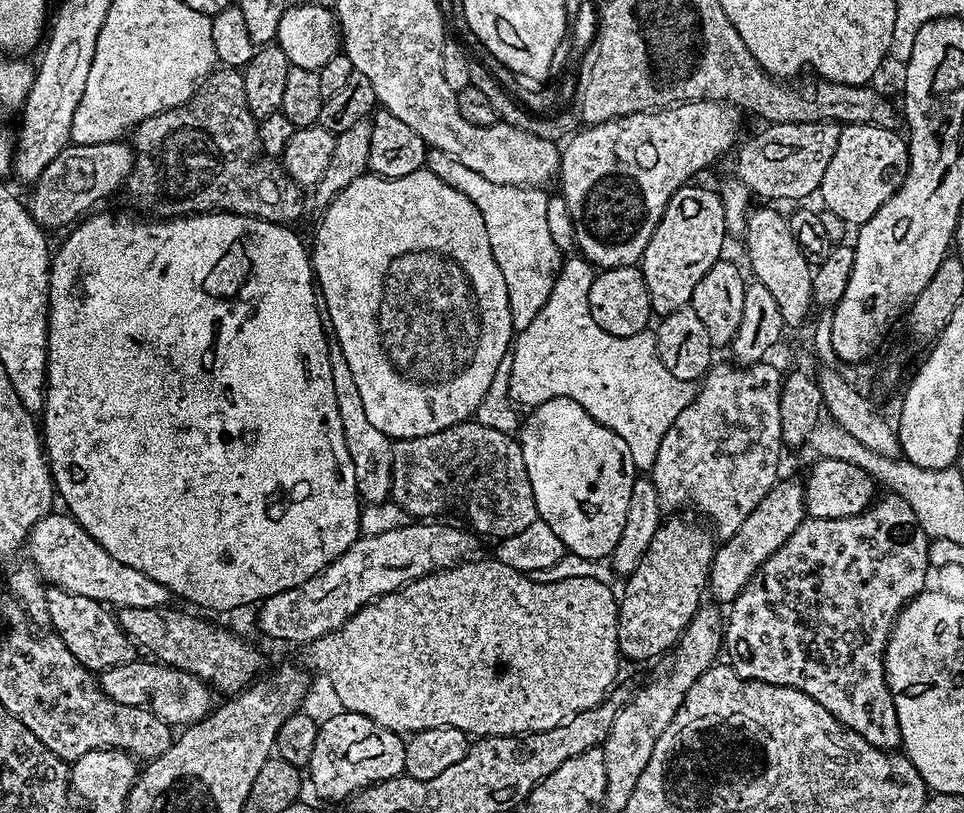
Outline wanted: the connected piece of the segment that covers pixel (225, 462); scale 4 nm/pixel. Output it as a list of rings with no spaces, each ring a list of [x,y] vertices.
[[[210,212],[210,213],[207,213],[207,214],[193,214],[193,215],[191,215],[191,216],[178,216],[178,217],[175,217],[175,218],[160,218],[160,219],[157,219],[157,220],[156,220],[156,221],[155,221],[155,222],[152,222],[152,223],[156,223],[156,224],[143,224],[143,222],[142,222],[142,221],[140,221],[140,220],[135,220],[135,218],[134,218],[134,217],[132,217],[132,216],[96,216],[96,217],[94,217],[94,218],[93,218],[93,220],[92,220],[92,221],[90,221],[90,222],[89,222],[89,224],[88,224],[88,228],[78,228],[78,227],[79,227],[79,226],[76,226],[76,227],[73,227],[73,228],[72,228],[72,229],[71,229],[71,231],[69,231],[69,232],[68,232],[68,233],[70,233],[70,232],[72,232],[72,231],[73,231],[73,232],[72,232],[72,233],[70,233],[70,234],[69,234],[69,236],[68,236],[68,237],[66,237],[66,238],[65,238],[65,240],[64,240],[64,241],[62,241],[62,242],[61,242],[61,244],[60,244],[60,249],[58,249],[58,250],[57,250],[57,252],[56,252],[56,249],[55,249],[55,252],[54,252],[54,255],[53,255],[53,256],[52,256],[52,257],[51,257],[51,260],[50,260],[50,267],[49,267],[49,269],[48,269],[48,389],[46,389],[46,391],[44,391],[44,411],[43,411],[43,413],[42,413],[42,443],[43,443],[43,445],[44,445],[44,451],[45,451],[45,453],[46,453],[46,455],[47,455],[47,458],[48,458],[48,466],[49,466],[49,468],[51,468],[51,470],[52,470],[52,479],[53,479],[53,481],[54,481],[54,488],[55,488],[55,491],[56,491],[56,492],[57,492],[57,493],[58,493],[58,496],[59,496],[59,499],[60,499],[60,496],[61,496],[61,498],[62,498],[62,499],[64,499],[64,504],[65,504],[65,506],[66,506],[66,507],[68,507],[68,508],[65,508],[65,509],[67,509],[67,511],[68,511],[68,512],[69,512],[69,513],[70,513],[70,515],[72,515],[72,517],[73,517],[73,518],[74,518],[74,519],[75,519],[75,520],[76,520],[76,521],[78,521],[78,523],[79,523],[79,524],[81,524],[81,526],[82,526],[82,527],[84,527],[84,528],[85,528],[85,529],[86,529],[86,530],[87,530],[87,531],[88,531],[88,533],[89,533],[89,534],[91,534],[91,536],[93,536],[93,538],[95,538],[95,540],[97,540],[97,542],[98,542],[98,543],[99,543],[99,544],[100,544],[100,545],[102,545],[102,547],[104,547],[104,549],[106,549],[106,550],[107,550],[107,551],[108,551],[108,553],[109,553],[109,554],[110,554],[110,555],[111,555],[111,556],[113,556],[113,557],[114,557],[114,558],[118,558],[118,562],[126,562],[126,566],[134,566],[134,570],[142,570],[142,574],[146,574],[146,575],[147,575],[147,576],[149,576],[149,577],[150,577],[150,578],[154,578],[154,582],[158,582],[158,583],[159,583],[159,584],[161,584],[161,585],[162,585],[162,586],[166,586],[166,587],[167,587],[167,588],[168,588],[168,590],[169,590],[169,593],[171,593],[171,595],[172,595],[172,596],[173,596],[173,597],[176,597],[176,596],[181,596],[181,598],[182,598],[182,599],[184,599],[184,600],[189,600],[189,602],[190,602],[190,603],[192,603],[192,604],[197,604],[197,606],[198,606],[198,607],[200,607],[200,608],[209,608],[209,610],[210,610],[210,611],[212,611],[212,612],[232,612],[232,611],[234,611],[234,610],[235,610],[235,608],[244,608],[244,607],[246,607],[246,606],[247,606],[247,604],[252,604],[252,606],[256,606],[256,605],[259,605],[259,603],[260,603],[260,601],[261,601],[261,600],[265,600],[265,599],[266,599],[266,598],[270,598],[270,597],[271,597],[271,596],[273,596],[273,595],[274,595],[274,594],[278,594],[278,593],[279,593],[279,592],[281,592],[281,591],[282,591],[282,590],[290,590],[290,589],[291,589],[291,588],[293,588],[293,587],[294,587],[294,586],[298,586],[298,585],[299,585],[299,584],[301,584],[301,583],[302,583],[302,582],[306,582],[306,581],[307,581],[307,580],[309,580],[309,579],[310,579],[310,578],[314,578],[314,577],[315,577],[315,576],[316,576],[316,575],[317,575],[317,574],[318,574],[318,573],[320,573],[320,571],[321,571],[321,570],[323,570],[323,569],[324,569],[324,567],[326,567],[326,565],[327,565],[327,564],[329,564],[329,563],[330,563],[330,562],[334,562],[334,561],[335,561],[335,560],[337,560],[337,559],[338,559],[338,558],[339,558],[339,556],[340,556],[340,555],[341,555],[341,554],[342,554],[342,553],[343,553],[343,552],[345,552],[345,551],[346,551],[346,550],[347,550],[347,548],[349,548],[349,547],[350,547],[350,546],[351,546],[351,545],[352,545],[352,544],[353,544],[353,542],[354,542],[354,541],[355,541],[355,540],[357,540],[357,539],[358,539],[358,537],[359,537],[359,536],[360,536],[360,509],[361,509],[361,507],[362,507],[362,501],[361,501],[361,499],[360,499],[360,497],[359,497],[359,496],[357,496],[357,495],[356,495],[356,483],[355,483],[355,482],[354,482],[354,462],[350,462],[350,450],[346,450],[346,438],[345,438],[345,437],[344,437],[344,435],[343,435],[343,434],[342,434],[342,418],[338,418],[338,402],[337,402],[337,401],[336,401],[336,399],[335,399],[335,398],[334,398],[334,378],[330,378],[330,354],[329,354],[329,353],[328,353],[328,349],[329,349],[329,347],[330,347],[330,336],[329,336],[329,333],[328,333],[328,332],[327,332],[327,331],[326,331],[326,320],[325,320],[325,317],[324,317],[324,316],[323,316],[323,315],[322,315],[322,308],[321,308],[321,305],[320,305],[320,304],[319,304],[319,303],[318,303],[318,288],[317,288],[317,285],[316,285],[316,284],[315,284],[315,283],[314,283],[314,273],[313,273],[313,270],[312,270],[312,261],[311,261],[311,259],[310,259],[310,252],[309,252],[309,249],[308,249],[308,248],[307,248],[307,247],[306,247],[306,244],[305,244],[305,241],[304,241],[304,244],[303,244],[303,242],[302,242],[302,241],[300,241],[300,240],[299,240],[299,238],[298,238],[298,237],[296,237],[296,236],[295,236],[295,234],[294,234],[294,233],[292,233],[292,232],[291,232],[291,231],[292,231],[292,230],[293,230],[293,229],[292,229],[292,228],[291,228],[291,227],[288,227],[288,226],[285,226],[285,225],[283,225],[283,224],[275,224],[275,223],[274,223],[274,222],[266,222],[266,221],[265,221],[265,220],[259,220],[259,219],[258,219],[258,218],[254,218],[254,217],[253,217],[253,216],[239,216],[239,215],[238,215],[238,214],[234,214],[234,213],[233,213],[233,212]]]

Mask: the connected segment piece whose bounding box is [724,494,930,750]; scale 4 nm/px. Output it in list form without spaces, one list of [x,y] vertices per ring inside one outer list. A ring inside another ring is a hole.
[[[888,494],[885,500],[877,499],[869,507],[867,512],[859,512],[857,516],[850,518],[838,518],[837,520],[813,520],[805,519],[803,524],[762,562],[762,566],[746,582],[746,586],[739,592],[735,600],[731,601],[729,612],[726,612],[726,627],[724,640],[726,641],[726,656],[730,666],[736,671],[737,676],[744,680],[757,680],[774,686],[786,686],[794,690],[802,690],[818,706],[824,706],[838,722],[842,722],[850,730],[854,730],[870,742],[870,746],[883,748],[885,750],[896,750],[901,747],[900,727],[898,726],[898,714],[892,701],[892,692],[888,688],[888,680],[884,677],[884,651],[888,645],[888,639],[892,628],[896,625],[896,617],[905,604],[909,604],[919,592],[925,591],[927,582],[930,580],[930,565],[928,563],[928,546],[930,538],[922,530],[914,510],[895,494]]]

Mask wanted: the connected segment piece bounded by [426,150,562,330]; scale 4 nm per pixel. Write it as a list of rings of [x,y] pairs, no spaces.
[[[435,150],[429,151],[426,168],[442,178],[442,182],[454,186],[454,190],[466,194],[466,198],[478,206],[482,222],[486,222],[494,262],[498,262],[498,270],[502,270],[502,278],[506,278],[513,329],[523,330],[530,326],[538,310],[546,306],[546,298],[550,298],[550,290],[554,290],[562,263],[561,250],[554,246],[554,237],[546,226],[549,193],[540,186],[515,188],[509,184],[490,182],[490,178],[482,178],[482,174],[470,170],[470,166],[462,166],[462,162],[454,157]]]

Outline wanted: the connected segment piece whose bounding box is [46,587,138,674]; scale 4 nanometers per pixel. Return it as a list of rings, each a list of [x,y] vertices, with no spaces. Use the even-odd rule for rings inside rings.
[[[49,587],[46,591],[46,602],[50,610],[51,631],[58,638],[62,638],[62,642],[66,642],[66,650],[70,650],[70,654],[74,654],[74,658],[78,658],[78,662],[82,662],[82,666],[86,666],[89,672],[99,674],[105,672],[110,666],[118,666],[122,662],[137,659],[138,649],[136,645],[120,629],[115,615],[101,601],[82,598],[82,594],[70,594],[61,588]]]

